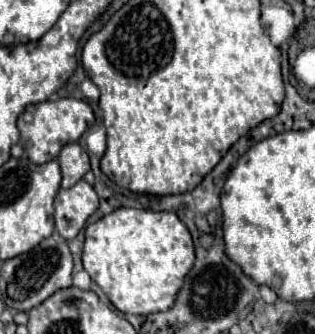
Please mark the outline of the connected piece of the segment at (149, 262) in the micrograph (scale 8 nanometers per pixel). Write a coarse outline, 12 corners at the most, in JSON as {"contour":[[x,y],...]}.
{"contour":[[119,207],[83,267],[121,313],[167,311],[193,261],[173,211]]}

